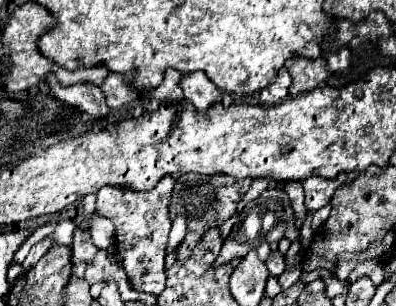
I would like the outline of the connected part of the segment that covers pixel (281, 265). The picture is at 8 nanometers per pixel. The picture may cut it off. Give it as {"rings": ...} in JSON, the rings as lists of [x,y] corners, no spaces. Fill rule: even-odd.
{"rings":[[[271,253],[271,257],[267,259],[265,265],[267,265],[269,273],[275,275],[275,277],[279,277],[279,275],[285,271],[285,259],[283,259],[281,253]]]}

